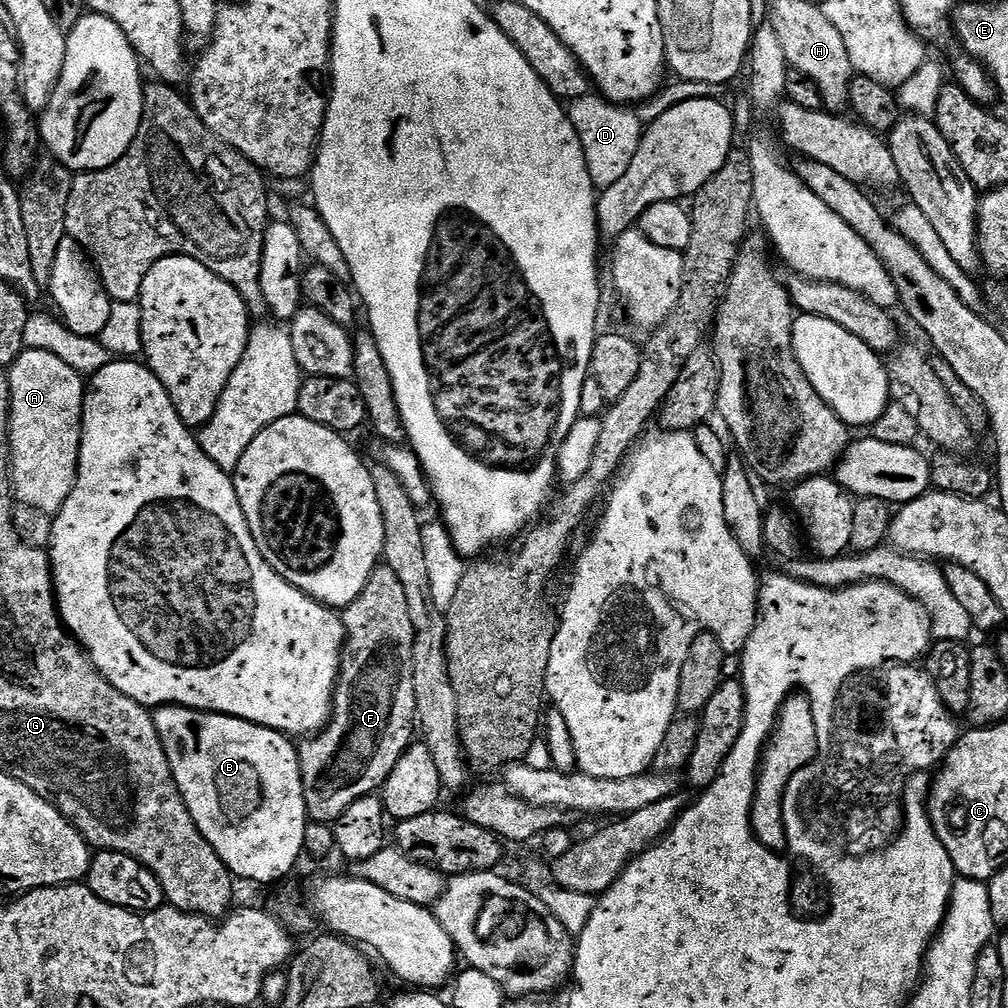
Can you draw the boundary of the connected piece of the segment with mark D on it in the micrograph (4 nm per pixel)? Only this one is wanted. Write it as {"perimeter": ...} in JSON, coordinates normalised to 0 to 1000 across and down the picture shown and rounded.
{"perimeter":[[[584,93],[566,100],[562,110],[577,141],[577,153],[581,153],[581,165],[588,183],[595,188],[609,185],[609,181],[621,173],[629,153],[633,153],[637,124],[630,110],[617,103],[606,103],[594,93]]]}

